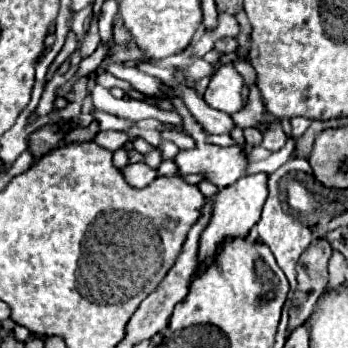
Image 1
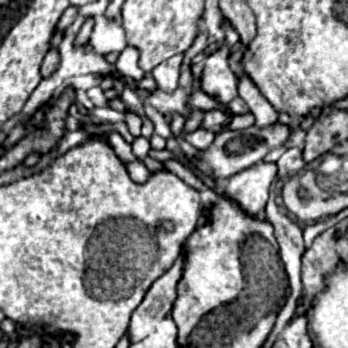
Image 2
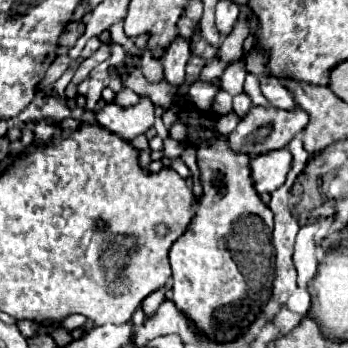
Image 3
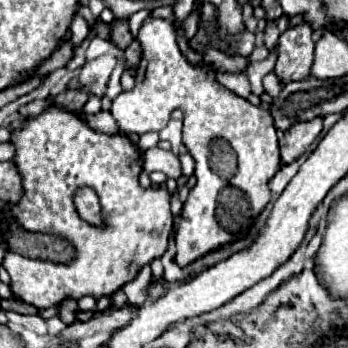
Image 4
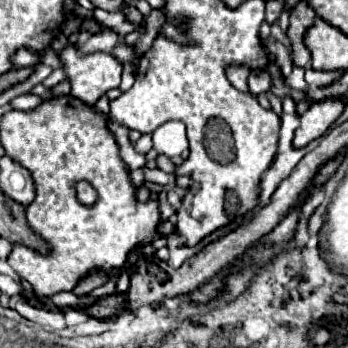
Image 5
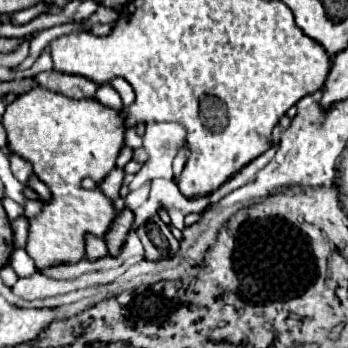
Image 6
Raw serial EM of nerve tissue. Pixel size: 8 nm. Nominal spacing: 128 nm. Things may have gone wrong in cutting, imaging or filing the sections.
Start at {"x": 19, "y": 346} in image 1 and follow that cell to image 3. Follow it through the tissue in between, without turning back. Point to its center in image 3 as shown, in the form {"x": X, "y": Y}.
{"x": 40, "y": 346}

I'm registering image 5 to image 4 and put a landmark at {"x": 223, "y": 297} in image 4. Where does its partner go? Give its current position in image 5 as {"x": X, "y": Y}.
{"x": 223, "y": 297}

